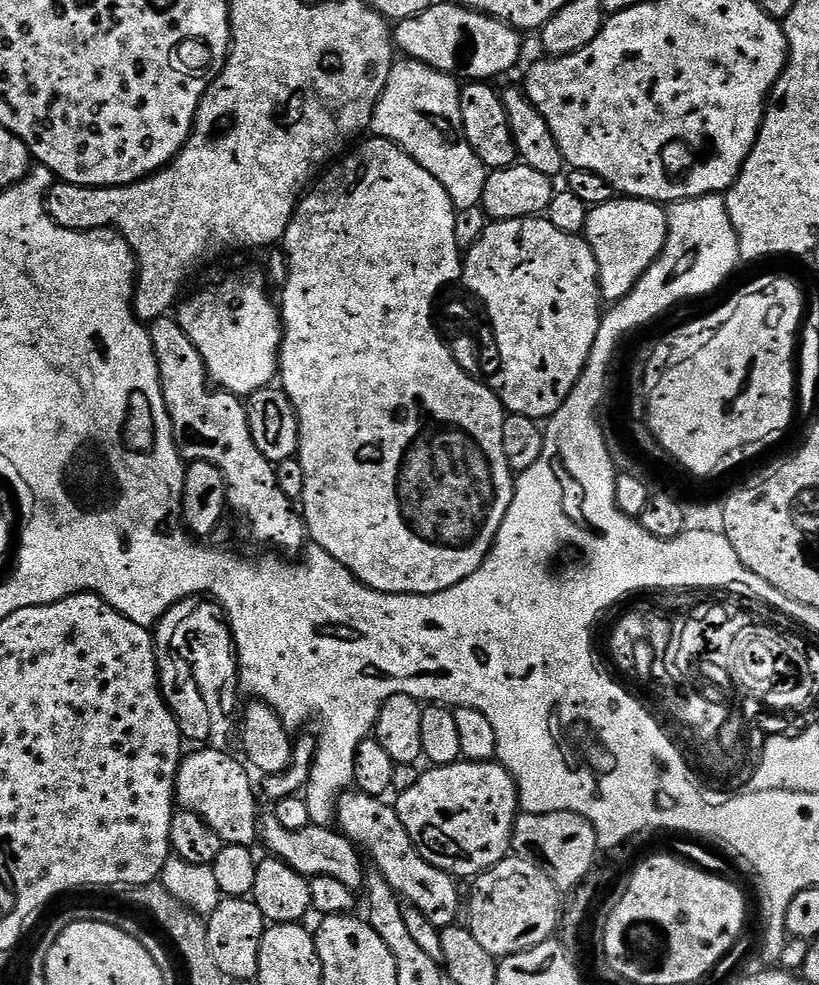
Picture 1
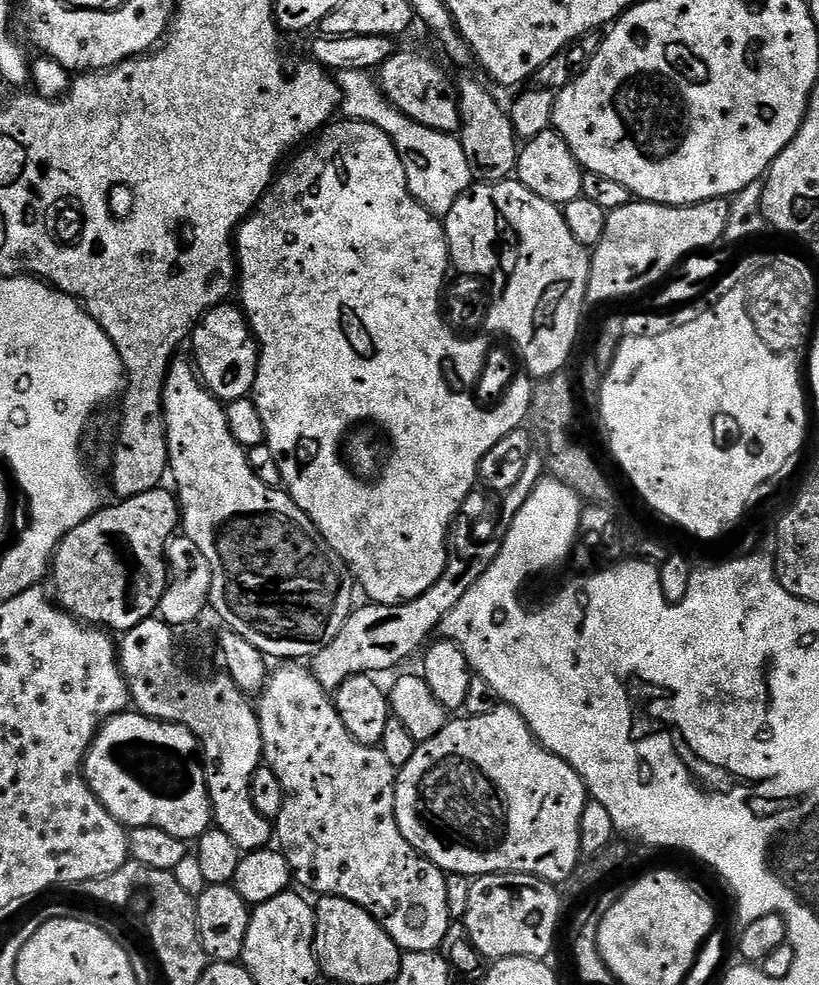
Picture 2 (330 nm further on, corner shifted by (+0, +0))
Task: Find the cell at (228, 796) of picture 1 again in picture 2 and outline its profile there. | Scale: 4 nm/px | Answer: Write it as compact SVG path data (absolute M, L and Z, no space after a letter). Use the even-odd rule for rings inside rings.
M132 710L115 717L111 723L100 729L95 742L92 743L92 751L89 752L87 760L84 761L84 777L88 779L88 785L98 798L98 802L102 802L102 806L106 806L109 814L129 830L157 828L158 830L166 830L166 834L174 834L174 838L179 840L196 842L213 827L212 798L208 793L208 778L205 765L202 763L201 753L198 751L198 741L193 732L189 728L183 728L181 724L165 724L162 720L152 720L149 716L141 716Z

